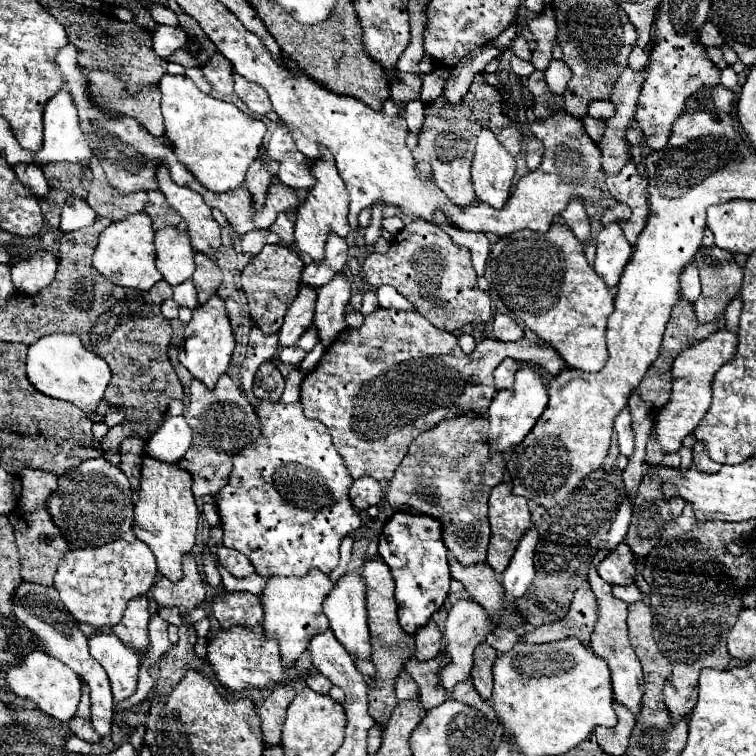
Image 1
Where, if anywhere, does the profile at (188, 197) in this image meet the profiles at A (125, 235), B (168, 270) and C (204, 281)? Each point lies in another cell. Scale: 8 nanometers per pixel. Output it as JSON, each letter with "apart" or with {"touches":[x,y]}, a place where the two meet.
{"A":"apart","B":{"touches":[189,241]},"C":{"touches":[203,252]}}

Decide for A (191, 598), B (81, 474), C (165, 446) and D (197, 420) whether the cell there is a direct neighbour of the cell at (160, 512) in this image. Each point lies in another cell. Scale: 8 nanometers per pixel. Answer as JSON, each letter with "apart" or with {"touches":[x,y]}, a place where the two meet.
{"A":{"touches":[181,570]},"B":{"touches":[133,511]},"C":{"touches":[158,459]},"D":{"touches":[191,478]}}

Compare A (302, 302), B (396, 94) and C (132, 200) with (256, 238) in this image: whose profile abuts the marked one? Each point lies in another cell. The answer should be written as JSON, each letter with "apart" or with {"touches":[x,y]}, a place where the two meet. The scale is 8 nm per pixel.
{"A":"apart","B":"apart","C":"apart"}

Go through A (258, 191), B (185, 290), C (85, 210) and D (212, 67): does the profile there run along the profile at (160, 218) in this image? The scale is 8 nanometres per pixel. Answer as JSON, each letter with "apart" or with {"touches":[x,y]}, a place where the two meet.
{"A":"apart","B":"apart","C":"apart","D":"apart"}

